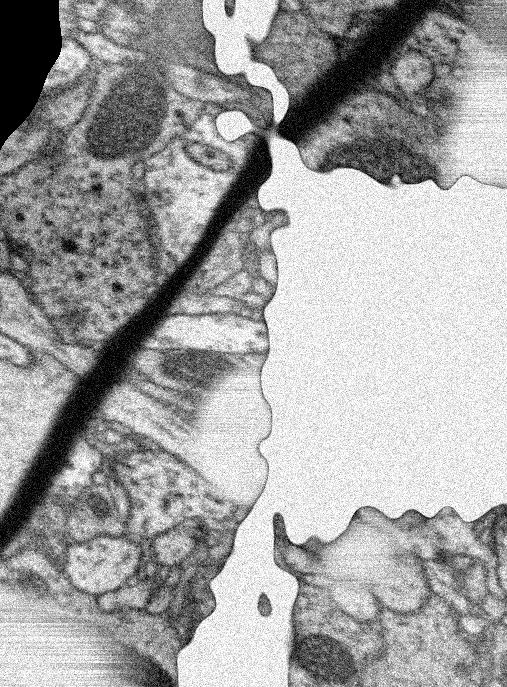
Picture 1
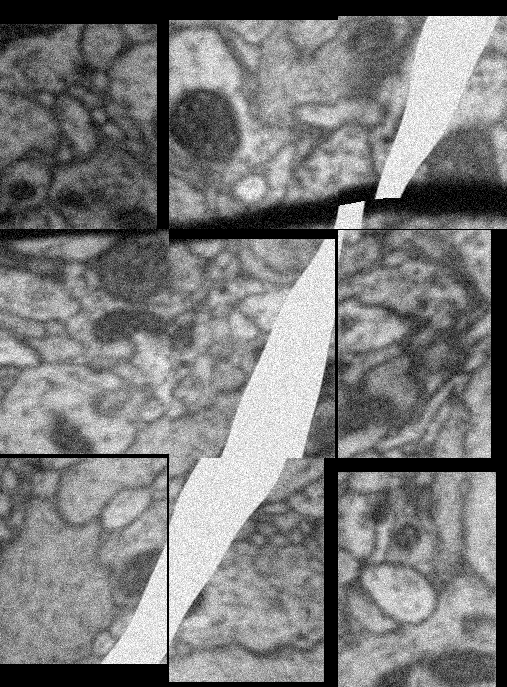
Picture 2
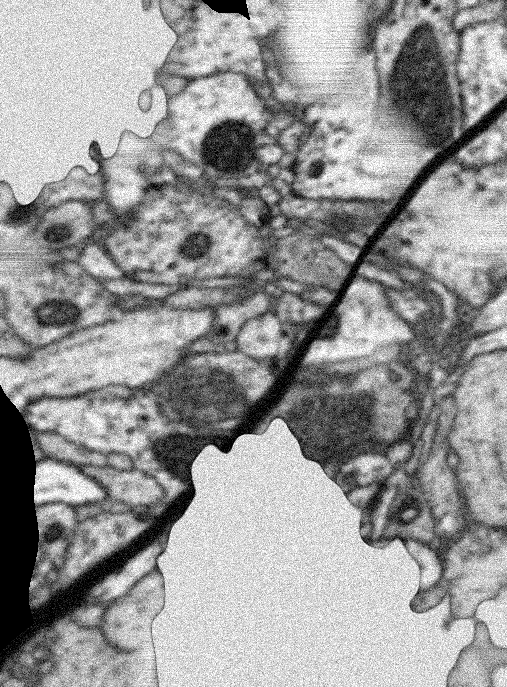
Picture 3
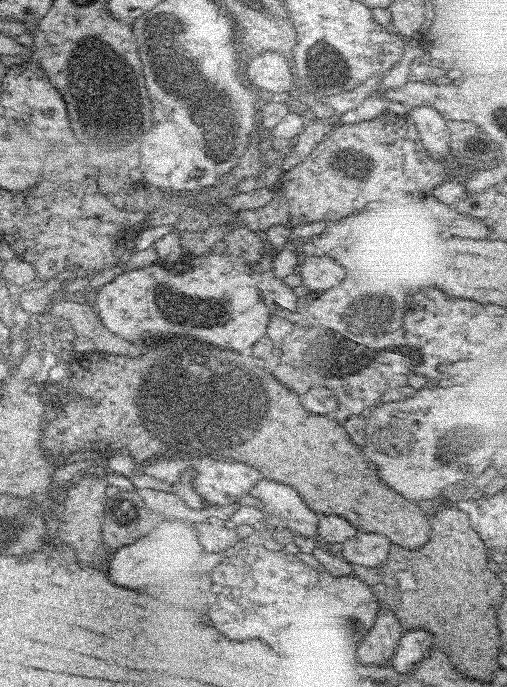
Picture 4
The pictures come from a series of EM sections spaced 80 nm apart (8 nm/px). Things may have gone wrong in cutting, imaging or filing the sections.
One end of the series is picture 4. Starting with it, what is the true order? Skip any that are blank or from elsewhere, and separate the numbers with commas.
4, 3, 2, 1

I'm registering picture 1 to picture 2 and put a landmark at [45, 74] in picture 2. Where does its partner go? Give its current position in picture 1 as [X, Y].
[436, 49]

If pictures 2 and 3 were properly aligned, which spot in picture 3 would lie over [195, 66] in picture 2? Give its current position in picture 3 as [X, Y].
[221, 106]

